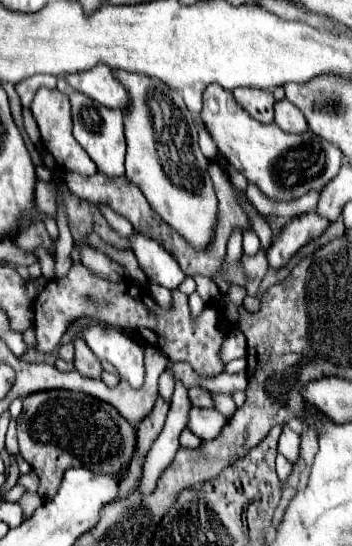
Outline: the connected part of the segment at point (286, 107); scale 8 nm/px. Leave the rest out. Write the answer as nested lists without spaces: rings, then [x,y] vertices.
[[[287,98],[275,102],[275,122],[285,132],[303,132],[303,130],[307,130],[307,120],[301,116],[301,112]]]

